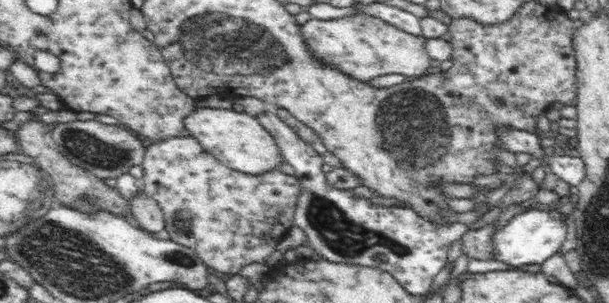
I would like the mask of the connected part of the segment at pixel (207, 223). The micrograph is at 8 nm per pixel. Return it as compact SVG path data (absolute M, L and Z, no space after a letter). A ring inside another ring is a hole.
M193 136L152 142L144 153L140 183L149 197L162 208L164 237L193 249L208 267L216 271L238 274L249 263L263 263L293 226L293 214L301 189L295 175L270 170L254 176L230 169L206 152Z

